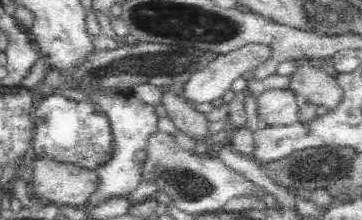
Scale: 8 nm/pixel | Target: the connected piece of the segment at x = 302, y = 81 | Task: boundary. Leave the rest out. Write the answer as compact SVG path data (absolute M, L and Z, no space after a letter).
M300 62L297 66L297 69L289 75L289 89L302 101L333 109L341 96L336 79L313 65Z

